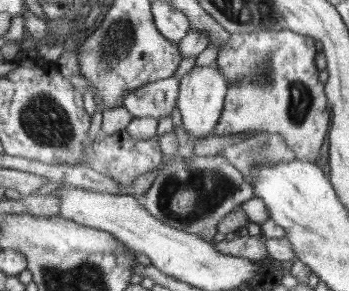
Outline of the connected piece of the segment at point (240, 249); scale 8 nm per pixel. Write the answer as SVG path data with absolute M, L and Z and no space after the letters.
M244 233L243 236L237 235L231 240L221 240L215 243L216 249L224 255L233 255L234 257L245 257L256 262L258 259L264 259L267 253L265 241L267 238L262 233L256 236L250 236Z

